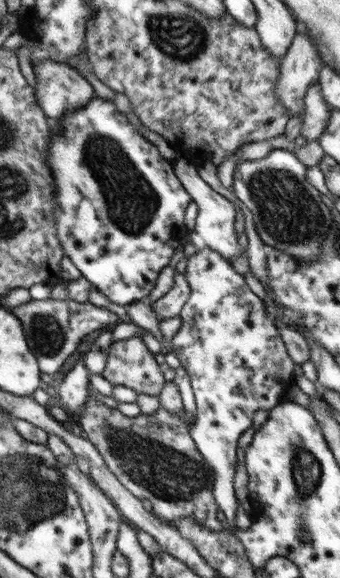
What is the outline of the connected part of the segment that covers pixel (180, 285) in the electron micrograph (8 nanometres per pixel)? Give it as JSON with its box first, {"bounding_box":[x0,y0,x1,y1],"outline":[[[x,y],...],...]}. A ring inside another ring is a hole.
{"bounding_box":[150,272,191,322],"outline":[[[176,272],[174,281],[174,285],[166,295],[163,295],[158,301],[150,303],[150,307],[155,311],[159,322],[179,315],[183,305],[189,298],[191,289],[185,273]]]}

